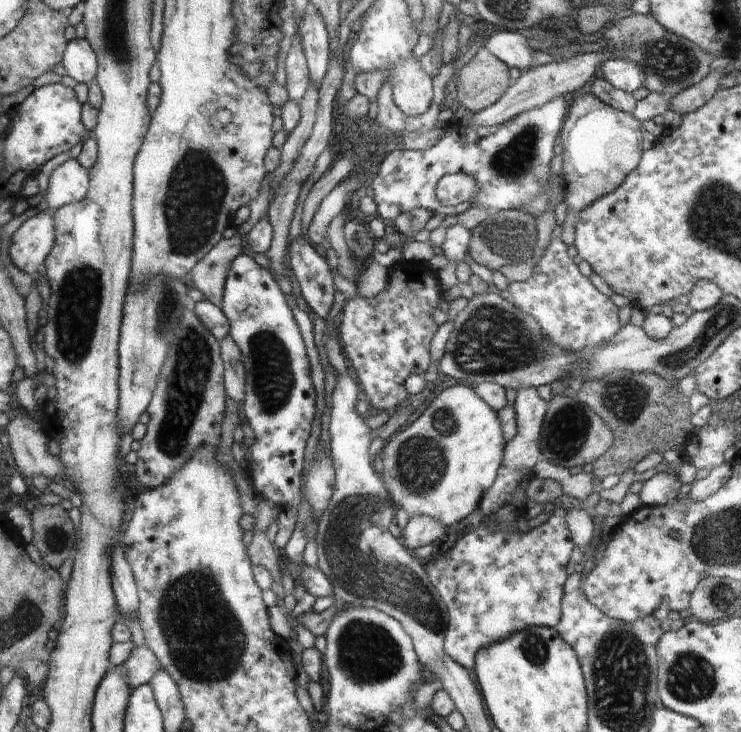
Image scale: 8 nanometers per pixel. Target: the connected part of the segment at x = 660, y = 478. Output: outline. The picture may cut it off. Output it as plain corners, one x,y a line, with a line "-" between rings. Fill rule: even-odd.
674,471
658,473
645,481
639,493
641,504
656,507
675,502
680,492
680,480
674,473

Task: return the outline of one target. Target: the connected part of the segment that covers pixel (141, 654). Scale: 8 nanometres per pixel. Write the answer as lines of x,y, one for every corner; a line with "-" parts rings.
136,646
130,660
123,666
128,670
128,678
131,679
133,688
148,684
154,674
163,669
156,655
146,646

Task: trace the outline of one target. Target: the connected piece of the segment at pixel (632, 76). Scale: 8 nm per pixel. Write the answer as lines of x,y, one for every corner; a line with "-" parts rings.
626,58
608,59
600,66
599,75
614,88
632,93
644,84
643,70

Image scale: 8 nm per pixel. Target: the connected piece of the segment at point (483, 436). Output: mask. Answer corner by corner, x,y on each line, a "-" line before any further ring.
449,386
437,394
428,408
410,426
399,429
386,440
381,451
380,477
389,492
388,496
398,504
403,520
426,516
449,527
472,514
482,494
495,484
499,469
502,468
506,444
499,412
474,387

